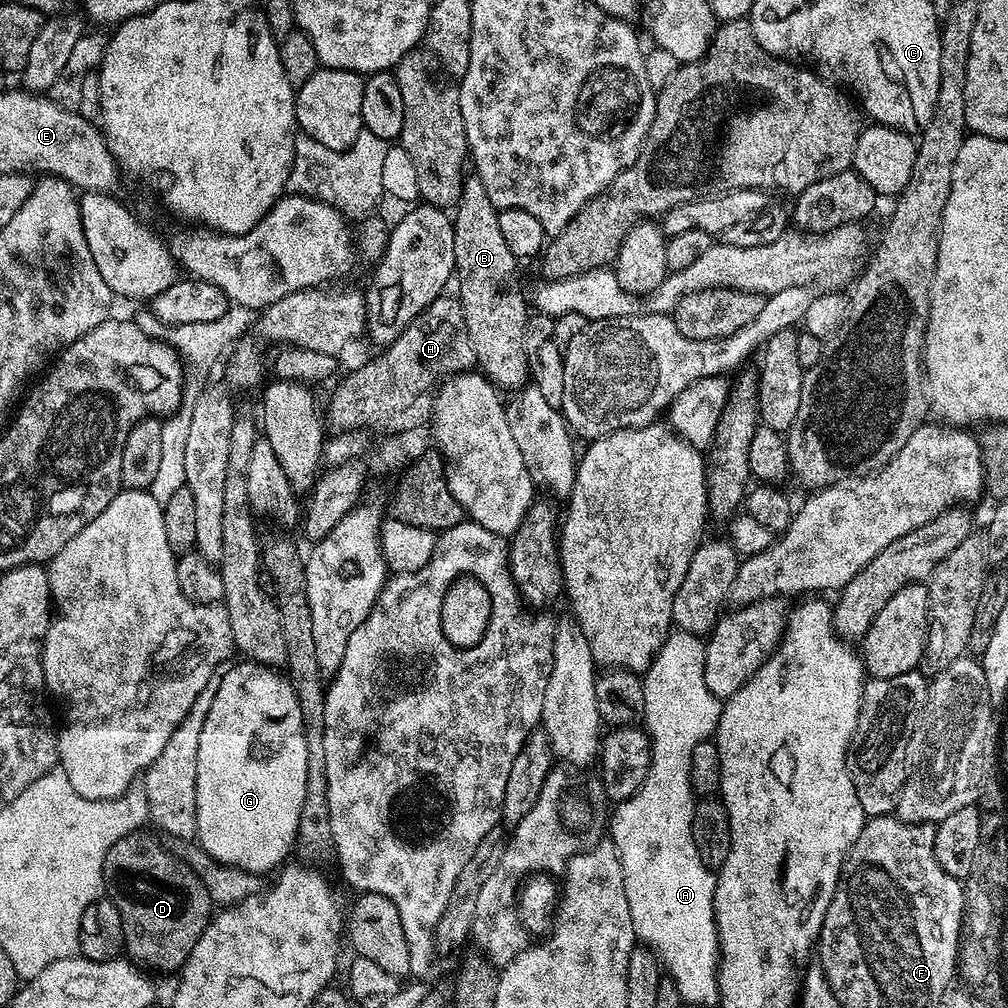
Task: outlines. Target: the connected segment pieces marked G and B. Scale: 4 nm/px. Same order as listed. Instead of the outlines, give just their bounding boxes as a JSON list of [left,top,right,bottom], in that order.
[[196,662,308,874],[452,174,530,390]]

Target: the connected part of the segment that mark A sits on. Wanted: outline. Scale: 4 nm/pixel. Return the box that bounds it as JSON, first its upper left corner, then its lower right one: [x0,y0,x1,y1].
[610,627,722,1005]

